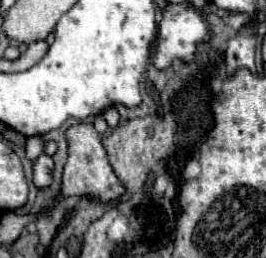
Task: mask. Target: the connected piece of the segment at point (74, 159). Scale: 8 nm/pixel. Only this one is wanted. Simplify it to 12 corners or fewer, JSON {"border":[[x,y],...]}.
{"border":[[93,124],[65,132],[69,160],[59,198],[97,202],[127,190]]}

